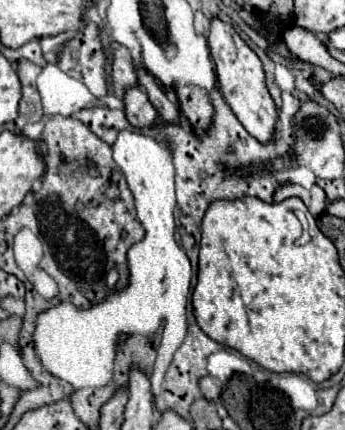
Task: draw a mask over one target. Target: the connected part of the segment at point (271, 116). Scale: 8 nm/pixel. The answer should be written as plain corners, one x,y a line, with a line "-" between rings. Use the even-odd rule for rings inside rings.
218,16
210,20
208,48
210,48
210,60
216,64
220,94
224,96
224,100
228,100
228,106
232,108
232,112
236,112
240,124
260,142
268,142
276,124
276,106
266,88
266,76
260,58
242,40
242,36
234,30
234,26
220,20

